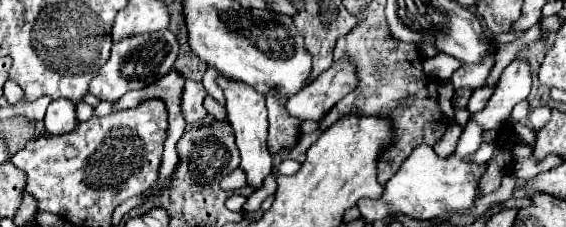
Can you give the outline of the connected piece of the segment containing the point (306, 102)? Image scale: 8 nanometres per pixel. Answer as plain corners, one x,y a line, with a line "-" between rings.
341,59
339,63
333,63
325,73
321,73
315,81
311,81
305,89
293,95
285,103
285,109
299,121
319,121
337,101
341,101
341,97
353,91
355,85
355,67
349,61

